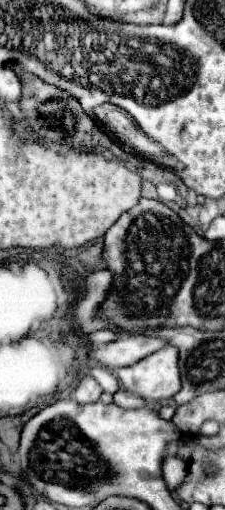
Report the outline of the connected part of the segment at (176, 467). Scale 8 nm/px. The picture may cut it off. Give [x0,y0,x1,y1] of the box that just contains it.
[161,455,187,491]

